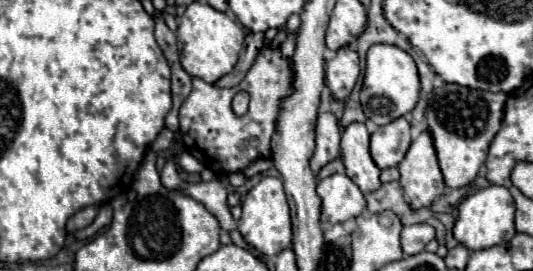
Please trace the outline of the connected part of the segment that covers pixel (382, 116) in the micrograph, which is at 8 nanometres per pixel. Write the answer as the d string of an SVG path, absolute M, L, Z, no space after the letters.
M372 45L372 49L368 49L360 103L364 115L370 121L374 121L376 125L386 125L396 117L410 113L418 101L418 93L420 93L420 79L416 63L406 51L402 51L396 45Z

